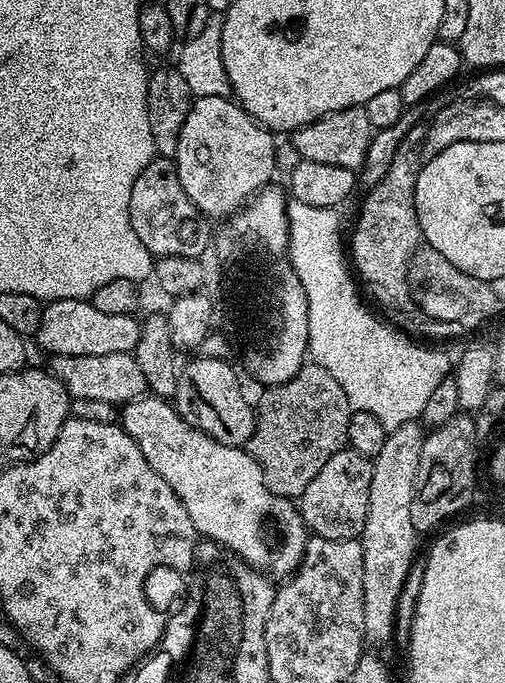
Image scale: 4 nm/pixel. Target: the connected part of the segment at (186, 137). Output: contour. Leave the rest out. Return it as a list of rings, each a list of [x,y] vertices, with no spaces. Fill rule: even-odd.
[[[195,97],[186,122],[182,122],[174,157],[182,190],[205,217],[231,217],[271,181],[268,179],[276,168],[276,144],[272,139],[273,133],[257,124],[235,99]]]

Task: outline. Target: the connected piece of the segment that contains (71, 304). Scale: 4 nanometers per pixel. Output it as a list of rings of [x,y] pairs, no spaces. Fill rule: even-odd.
[[[87,299],[82,300],[54,300],[44,304],[42,326],[38,326],[34,340],[40,343],[40,348],[48,352],[49,357],[54,356],[85,356],[86,354],[122,354],[134,353],[136,343],[140,337],[141,321],[135,315],[102,314]]]

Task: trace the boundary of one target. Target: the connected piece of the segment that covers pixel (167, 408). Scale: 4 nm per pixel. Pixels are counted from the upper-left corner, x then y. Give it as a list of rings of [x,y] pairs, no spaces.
[[[153,394],[123,405],[118,420],[146,462],[178,494],[205,541],[223,544],[269,578],[287,578],[300,567],[310,533],[297,501],[268,489],[260,464],[247,450],[210,438],[182,419],[167,399]]]

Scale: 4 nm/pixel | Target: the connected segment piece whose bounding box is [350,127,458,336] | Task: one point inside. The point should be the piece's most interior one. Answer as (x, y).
(387, 234)

